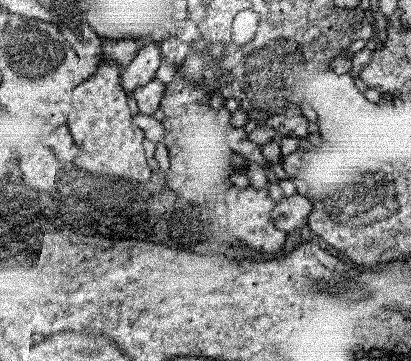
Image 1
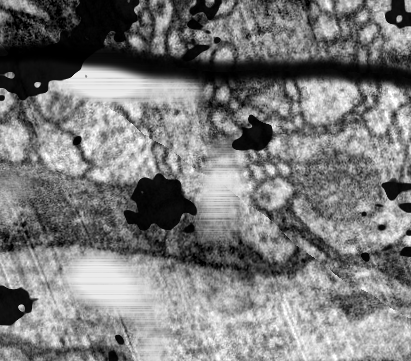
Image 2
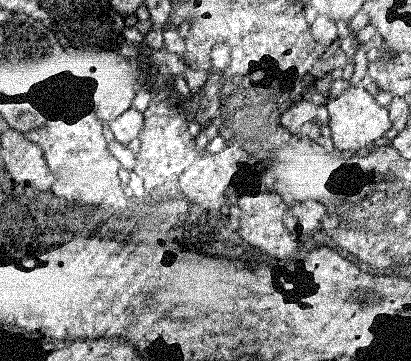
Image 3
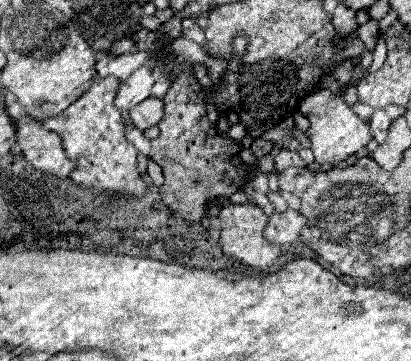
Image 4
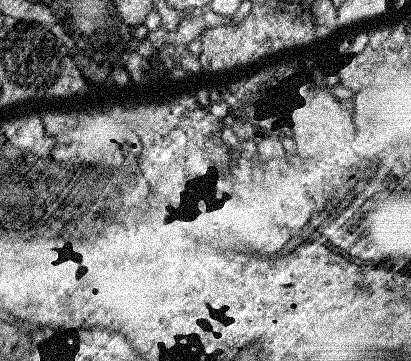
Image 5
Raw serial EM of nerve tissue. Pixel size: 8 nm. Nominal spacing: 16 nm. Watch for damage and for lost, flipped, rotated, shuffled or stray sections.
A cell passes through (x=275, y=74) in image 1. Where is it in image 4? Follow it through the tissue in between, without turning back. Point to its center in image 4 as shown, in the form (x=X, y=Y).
(x=291, y=43)

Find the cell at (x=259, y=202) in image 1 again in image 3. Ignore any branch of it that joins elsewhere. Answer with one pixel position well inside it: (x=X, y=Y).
(x=262, y=225)

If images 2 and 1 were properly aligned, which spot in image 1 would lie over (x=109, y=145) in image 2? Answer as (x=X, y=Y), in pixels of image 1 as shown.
(x=99, y=132)

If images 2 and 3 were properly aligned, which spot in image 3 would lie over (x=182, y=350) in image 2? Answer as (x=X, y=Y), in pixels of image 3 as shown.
(x=186, y=335)

